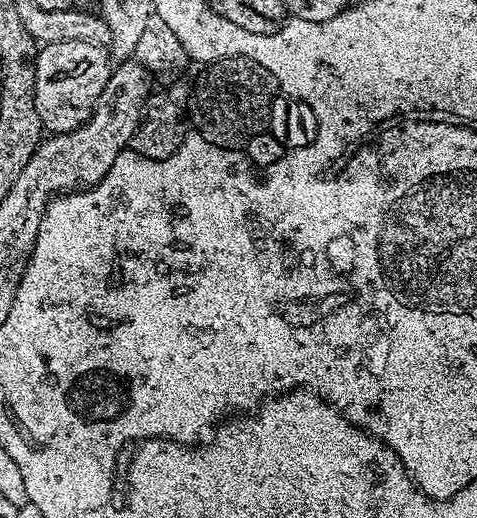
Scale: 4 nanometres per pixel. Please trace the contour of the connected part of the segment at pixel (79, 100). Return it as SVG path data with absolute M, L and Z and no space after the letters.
M98 43L42 44L35 56L35 104L44 132L60 135L81 126L93 113L97 97L101 97L101 89L105 89L112 70L108 52Z

